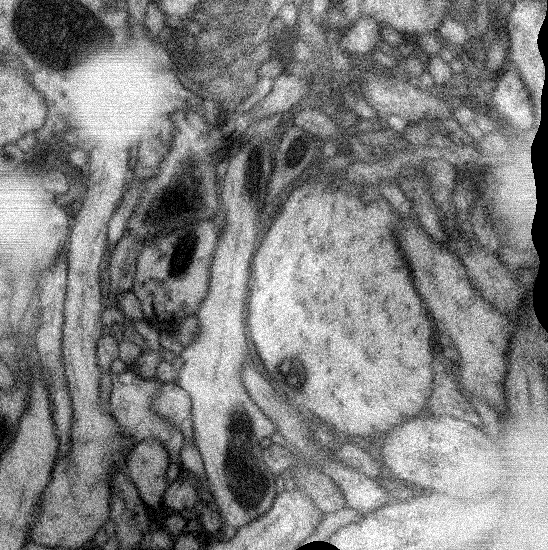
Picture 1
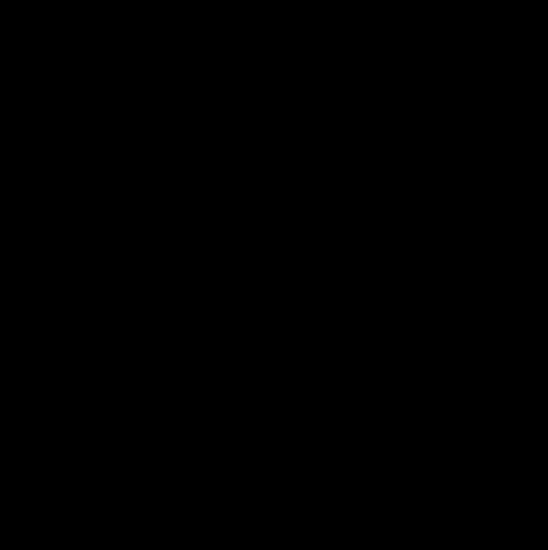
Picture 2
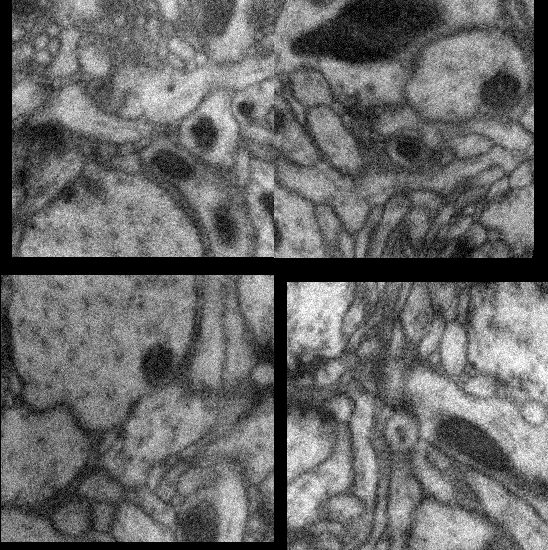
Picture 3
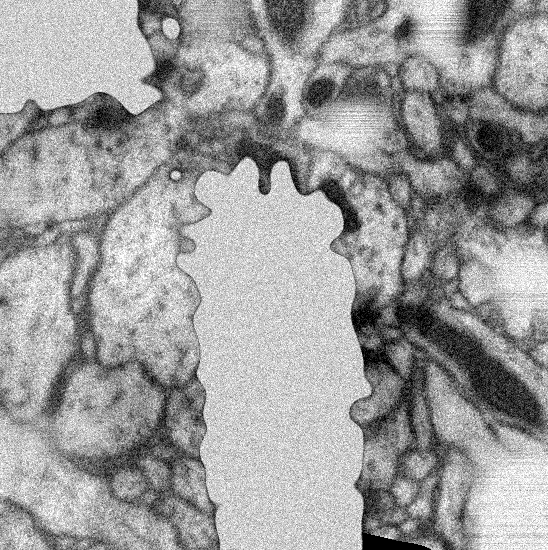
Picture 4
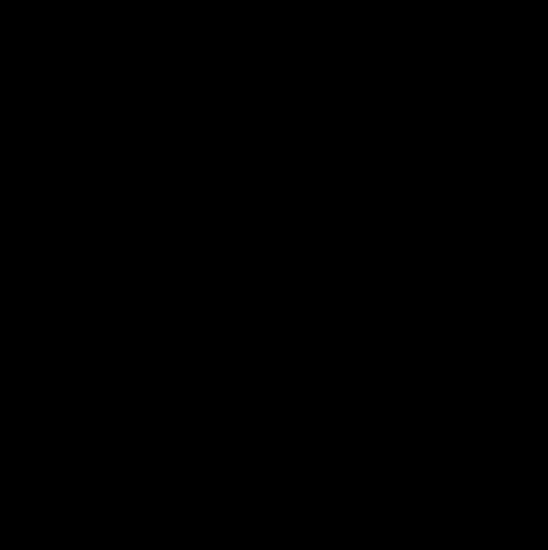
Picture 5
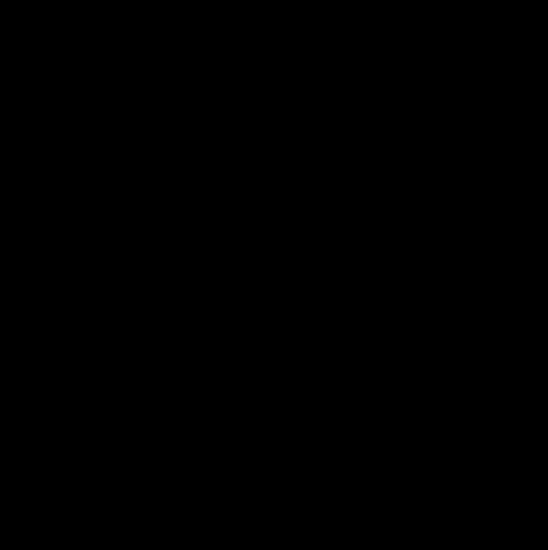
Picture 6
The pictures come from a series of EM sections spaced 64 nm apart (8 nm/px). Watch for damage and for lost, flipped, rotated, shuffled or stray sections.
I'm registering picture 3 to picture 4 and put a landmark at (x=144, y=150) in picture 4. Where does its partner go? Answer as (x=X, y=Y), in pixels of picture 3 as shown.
(x=55, y=168)

